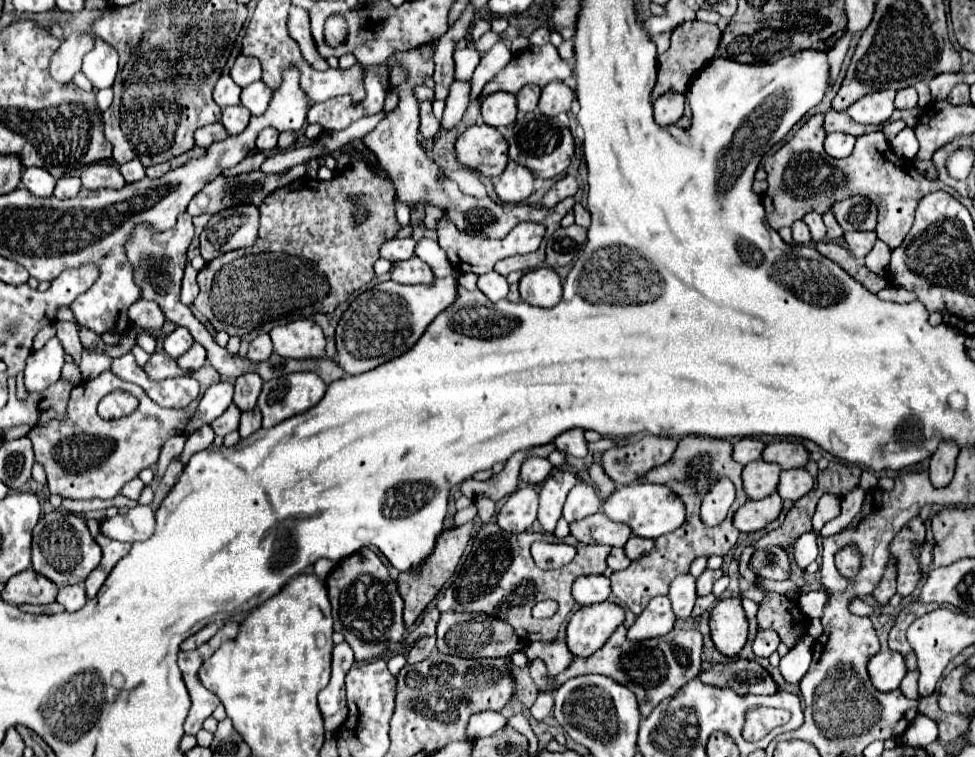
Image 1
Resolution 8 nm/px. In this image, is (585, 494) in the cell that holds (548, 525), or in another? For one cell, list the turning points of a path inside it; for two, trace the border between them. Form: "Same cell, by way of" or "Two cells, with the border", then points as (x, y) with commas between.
Two cells, with the border (562, 518), (562, 508), (564, 507), (567, 495), (569, 494), (569, 491), (571, 491), (571, 489), (575, 487), (579, 479)

